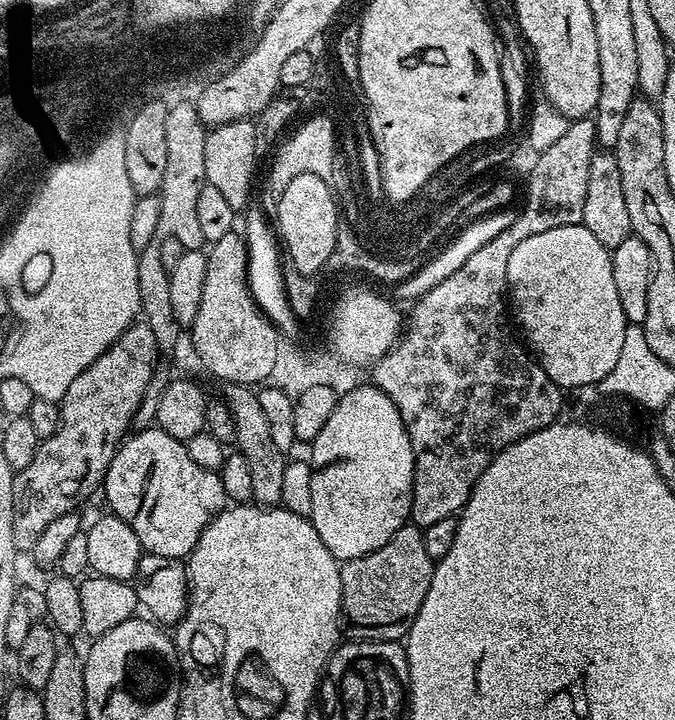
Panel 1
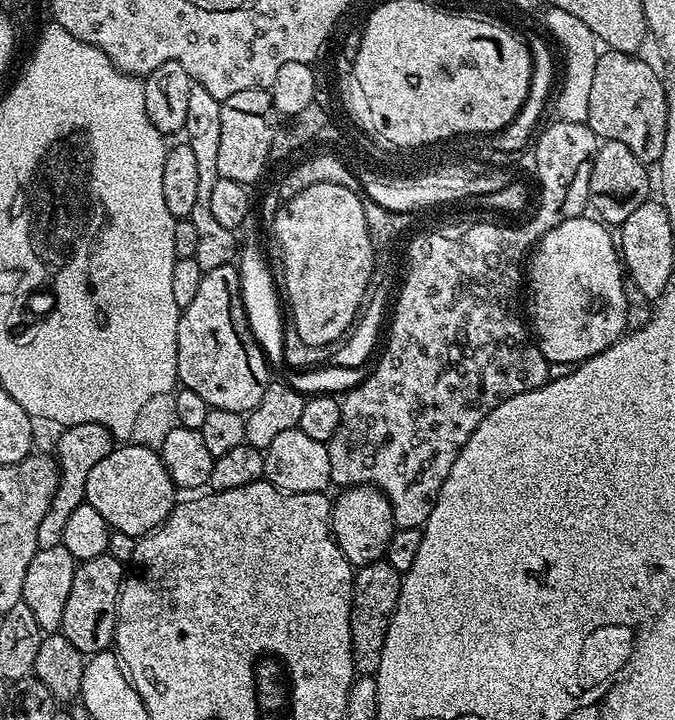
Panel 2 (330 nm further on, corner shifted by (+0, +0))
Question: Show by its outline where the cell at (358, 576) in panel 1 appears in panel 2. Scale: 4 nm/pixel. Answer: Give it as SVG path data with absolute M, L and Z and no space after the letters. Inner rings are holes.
M381 558L355 569L352 578L352 666L360 676L375 677L382 666L382 650L386 642L388 624L398 606L402 573L387 559Z

